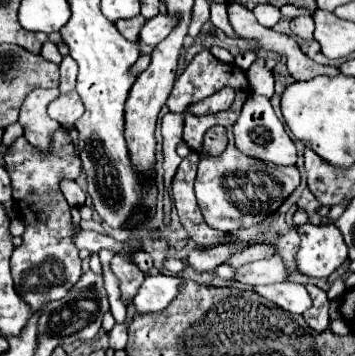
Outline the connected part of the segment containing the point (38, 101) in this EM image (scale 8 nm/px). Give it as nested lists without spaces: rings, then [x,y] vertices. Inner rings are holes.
[[[38,89],[24,99],[20,109],[18,121],[24,127],[24,137],[42,151],[48,151],[52,133],[60,127],[60,123],[50,119],[46,113],[48,103],[58,97],[58,93],[58,89]]]

